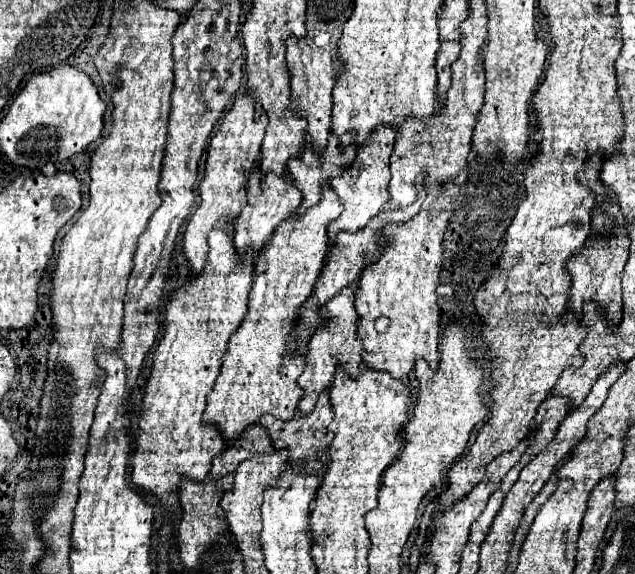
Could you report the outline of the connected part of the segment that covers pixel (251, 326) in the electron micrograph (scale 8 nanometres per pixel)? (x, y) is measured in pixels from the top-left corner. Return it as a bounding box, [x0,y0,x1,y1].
[202,182,340,446]

